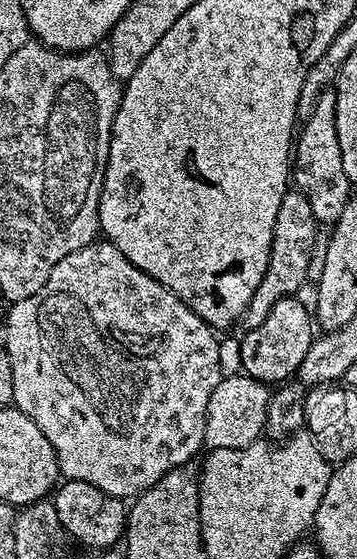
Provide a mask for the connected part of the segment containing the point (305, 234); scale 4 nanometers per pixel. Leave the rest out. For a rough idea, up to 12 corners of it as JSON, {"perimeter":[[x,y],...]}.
{"perimeter":[[282,196],[270,260],[245,331],[308,282],[318,223],[306,196]]}

